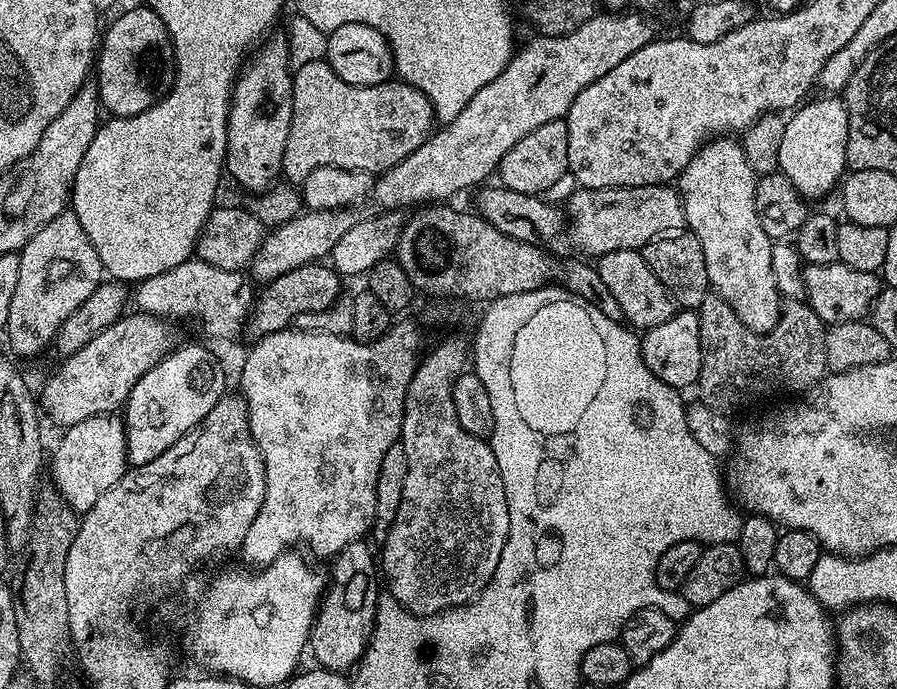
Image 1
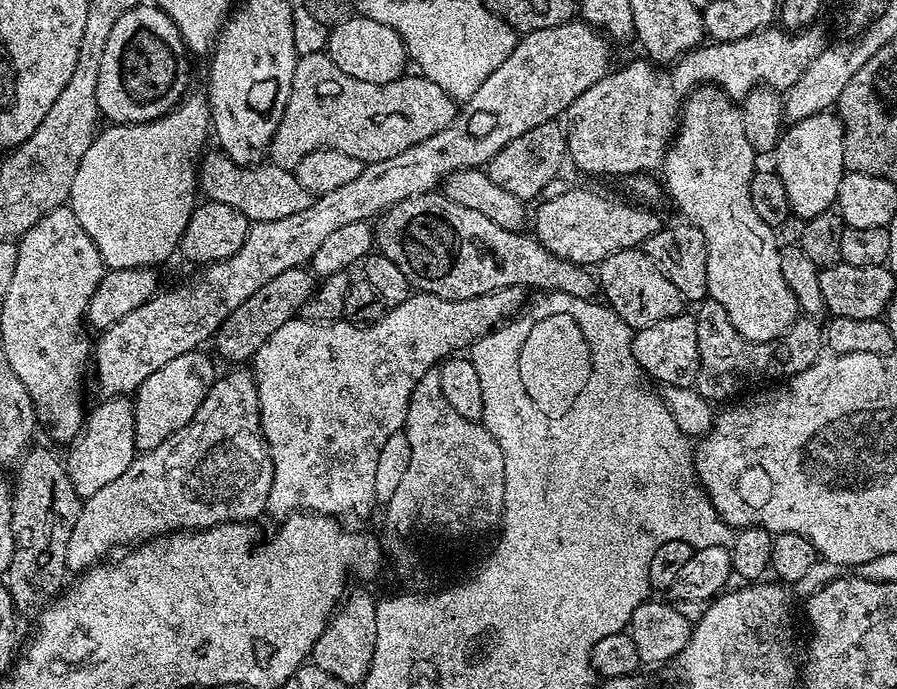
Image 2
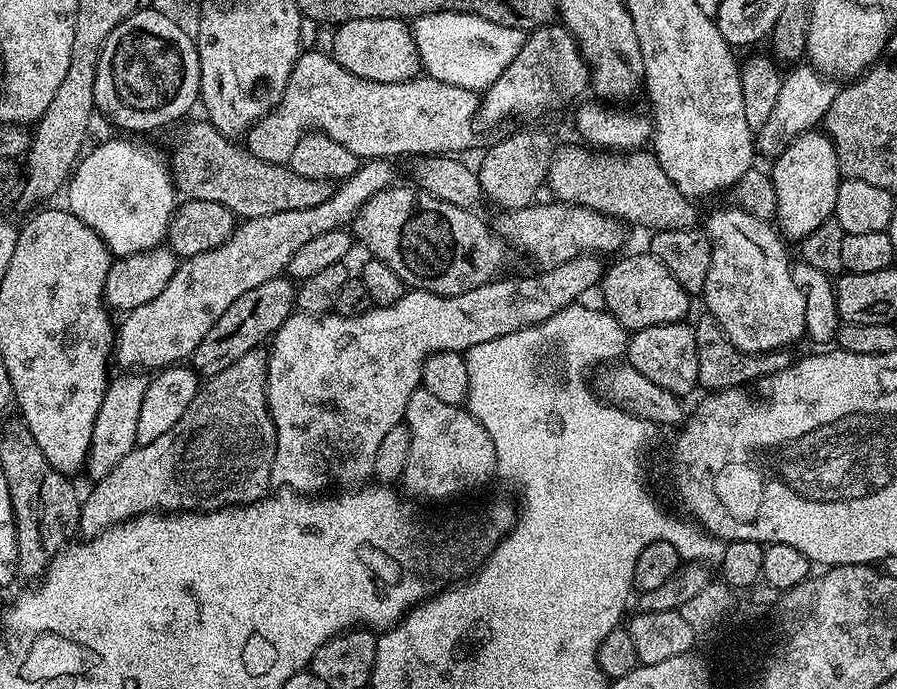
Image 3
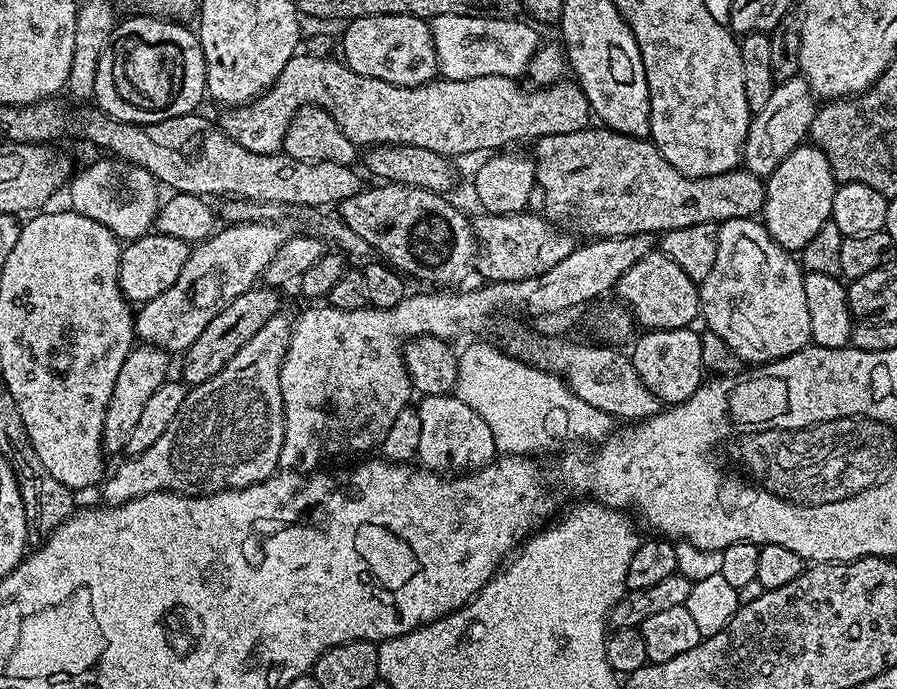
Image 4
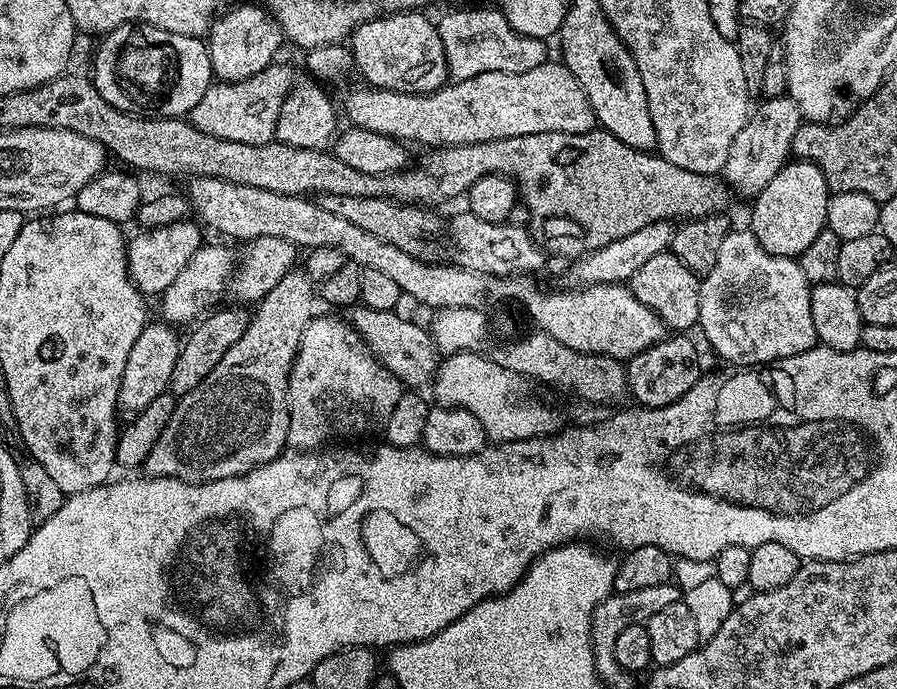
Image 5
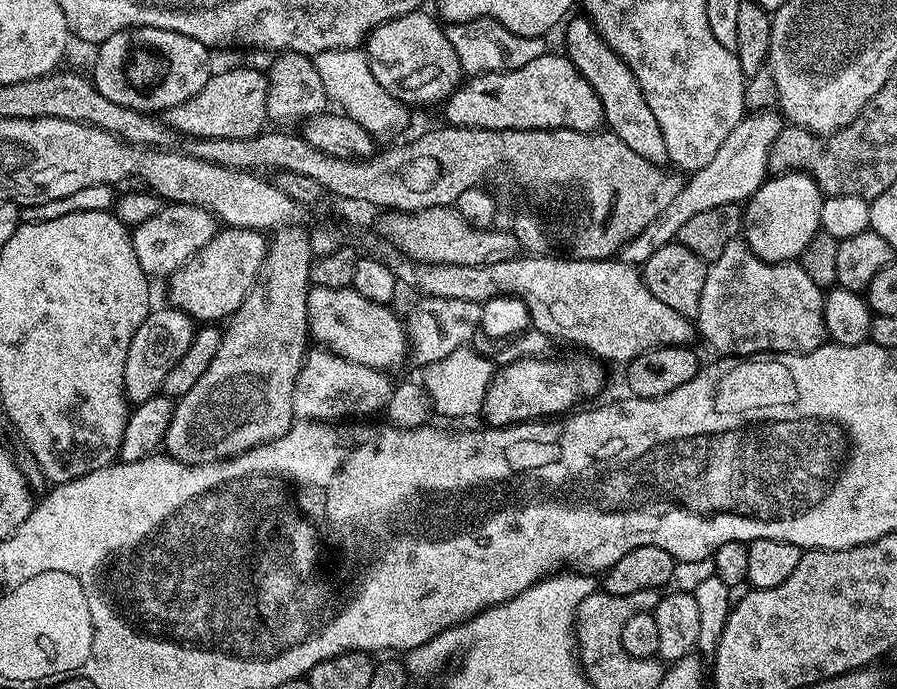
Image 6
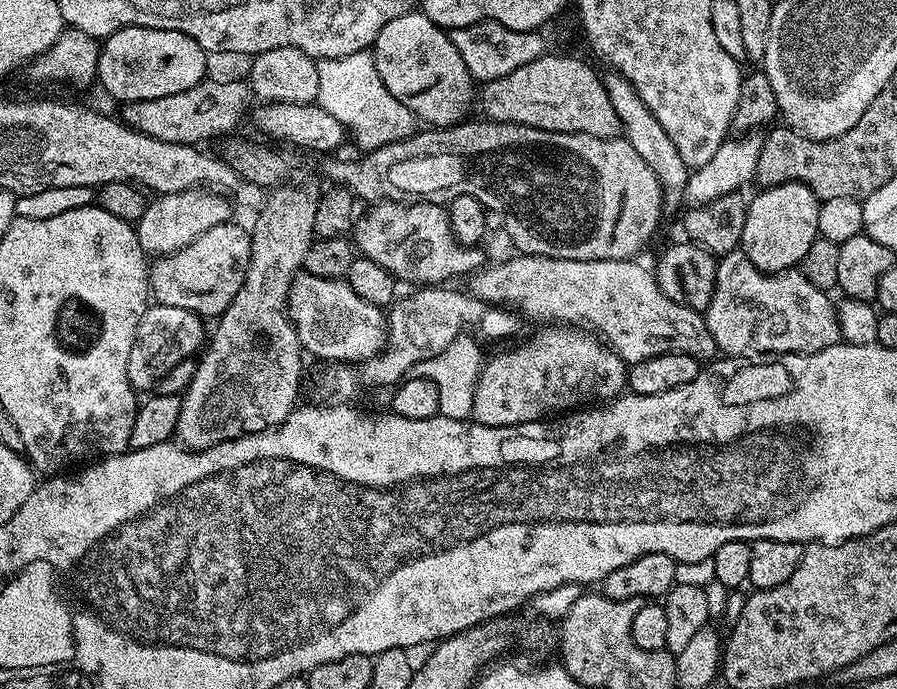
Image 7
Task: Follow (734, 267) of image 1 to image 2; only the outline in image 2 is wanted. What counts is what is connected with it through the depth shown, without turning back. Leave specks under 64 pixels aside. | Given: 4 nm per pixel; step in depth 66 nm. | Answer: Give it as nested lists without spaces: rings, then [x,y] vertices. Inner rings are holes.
[[[701,86],[691,92],[680,110],[678,131],[668,145],[668,153],[664,155],[662,173],[673,202],[684,215],[681,217],[702,230],[702,238],[706,238],[708,296],[718,301],[722,310],[726,310],[734,330],[743,340],[771,344],[779,340],[796,321],[798,305],[790,286],[786,286],[786,278],[782,278],[781,245],[776,244],[777,233],[766,226],[762,218],[758,218],[750,198],[750,182],[758,171],[756,159],[758,153],[746,138],[741,105],[720,88]]]

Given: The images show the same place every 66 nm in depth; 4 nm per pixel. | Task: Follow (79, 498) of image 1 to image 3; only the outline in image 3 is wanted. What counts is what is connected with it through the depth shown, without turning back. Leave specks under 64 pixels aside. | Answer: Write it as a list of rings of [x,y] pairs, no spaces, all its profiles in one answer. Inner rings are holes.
[[[120,374],[111,381],[102,398],[102,407],[98,409],[98,418],[94,420],[94,434],[90,440],[90,450],[88,451],[88,463],[86,472],[92,475],[93,481],[100,480],[126,454],[130,454],[132,449],[137,447],[136,435],[138,434],[138,418],[142,414],[142,398],[146,398],[149,377],[144,374]]]

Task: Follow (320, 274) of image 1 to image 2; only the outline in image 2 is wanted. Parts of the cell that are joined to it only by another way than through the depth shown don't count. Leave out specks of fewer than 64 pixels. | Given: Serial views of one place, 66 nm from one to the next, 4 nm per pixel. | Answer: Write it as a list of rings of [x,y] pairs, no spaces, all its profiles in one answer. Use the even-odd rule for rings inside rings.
[[[304,266],[285,270],[278,274],[278,278],[270,278],[270,282],[262,286],[262,290],[254,290],[254,294],[250,294],[250,298],[246,298],[246,302],[242,302],[238,310],[224,319],[214,337],[215,355],[220,355],[224,360],[251,361],[262,342],[266,342],[266,338],[270,338],[274,330],[279,330],[281,326],[286,326],[286,322],[301,315],[303,307],[312,299],[317,288],[317,277]]]

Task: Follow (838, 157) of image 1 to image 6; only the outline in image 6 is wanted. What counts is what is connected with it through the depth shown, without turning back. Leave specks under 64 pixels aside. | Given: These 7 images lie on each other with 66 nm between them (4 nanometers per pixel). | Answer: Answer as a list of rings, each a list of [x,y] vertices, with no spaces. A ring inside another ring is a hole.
[[[786,172],[765,179],[762,187],[748,197],[742,212],[748,248],[768,264],[795,261],[802,250],[810,246],[810,238],[821,231],[824,197],[817,184],[804,172]]]

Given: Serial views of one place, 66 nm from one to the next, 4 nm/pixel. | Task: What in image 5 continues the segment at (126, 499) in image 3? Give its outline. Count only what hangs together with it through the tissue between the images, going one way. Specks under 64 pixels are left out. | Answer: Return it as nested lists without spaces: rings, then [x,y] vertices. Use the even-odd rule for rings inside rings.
[[[304,270],[287,272],[270,294],[263,296],[251,313],[246,330],[222,362],[194,386],[185,396],[176,401],[176,409],[162,430],[162,438],[154,442],[142,468],[149,476],[169,476],[191,484],[205,484],[222,478],[245,476],[250,470],[278,458],[288,443],[288,379],[292,363],[302,342],[302,334],[314,318],[314,281]]]

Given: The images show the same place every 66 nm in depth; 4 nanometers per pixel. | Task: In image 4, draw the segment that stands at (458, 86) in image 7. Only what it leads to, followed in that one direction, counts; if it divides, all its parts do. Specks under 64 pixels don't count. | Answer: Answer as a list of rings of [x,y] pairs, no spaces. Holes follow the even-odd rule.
[[[382,14],[347,21],[344,32],[343,63],[354,74],[378,78],[399,88],[427,84],[438,76],[435,42],[429,21],[406,14]]]

